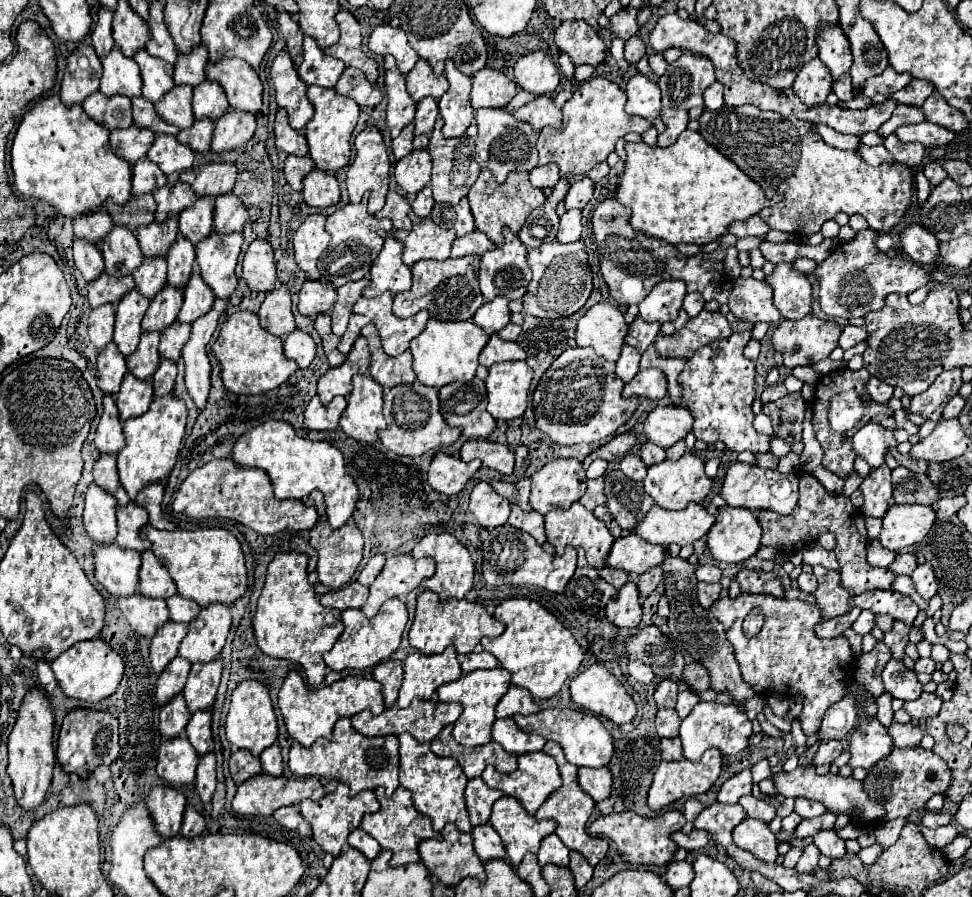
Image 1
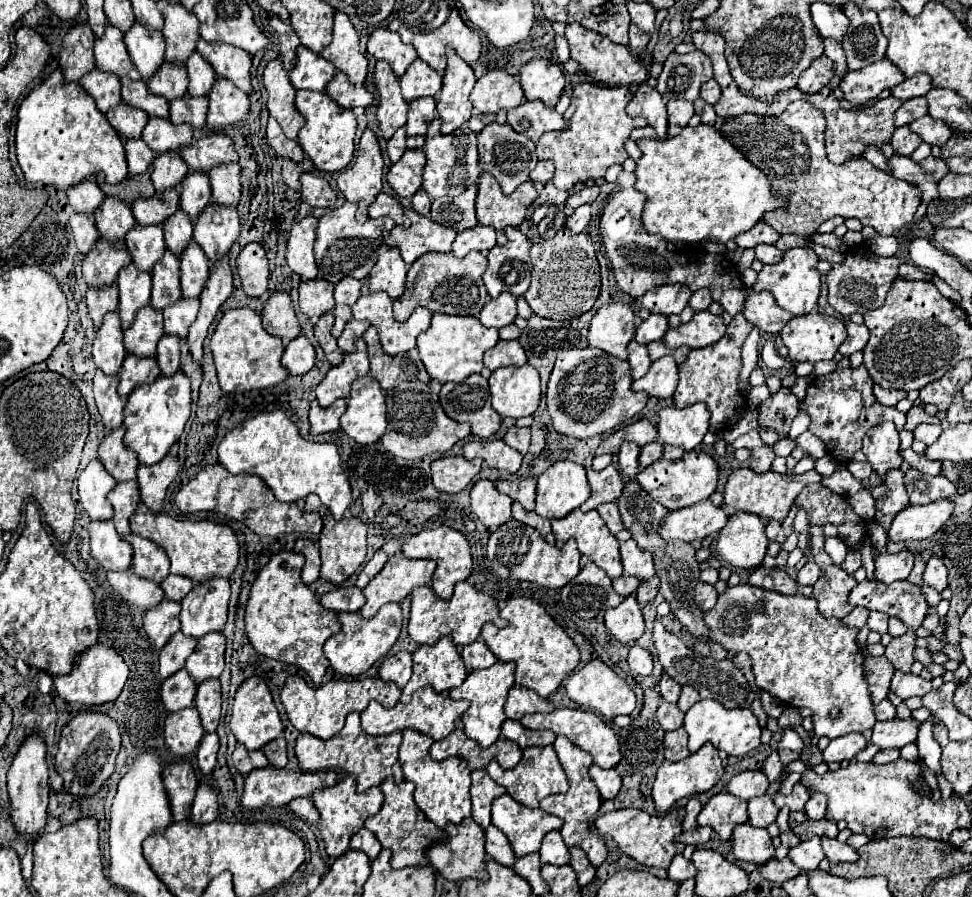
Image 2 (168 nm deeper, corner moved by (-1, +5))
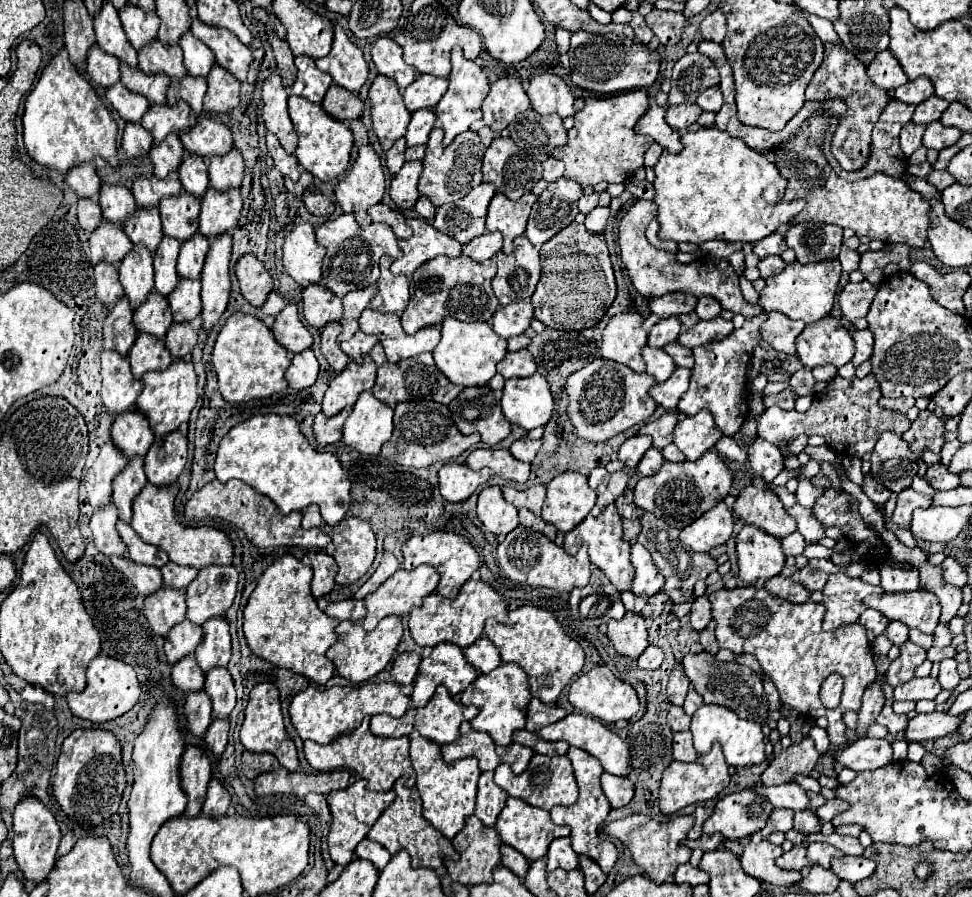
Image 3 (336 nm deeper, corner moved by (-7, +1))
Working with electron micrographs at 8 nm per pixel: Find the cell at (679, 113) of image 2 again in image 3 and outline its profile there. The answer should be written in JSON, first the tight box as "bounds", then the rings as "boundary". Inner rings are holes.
{"bounds":[665,103,701,133],"boundary":[[[683,103],[683,105],[675,105],[675,107],[669,105],[665,121],[677,133],[685,133],[687,127],[699,119],[699,115],[701,115],[701,107],[697,103]]]}

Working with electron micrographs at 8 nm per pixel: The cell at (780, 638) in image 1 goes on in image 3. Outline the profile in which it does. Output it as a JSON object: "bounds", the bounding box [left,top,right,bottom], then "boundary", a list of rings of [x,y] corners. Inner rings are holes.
{"bounds":[709,585,877,745],"boundary":[[[753,585],[737,587],[737,589],[721,589],[711,593],[709,599],[713,605],[713,621],[717,625],[715,637],[719,647],[729,649],[737,655],[741,653],[755,655],[767,677],[775,683],[781,703],[797,709],[799,713],[811,719],[829,715],[829,711],[823,707],[819,699],[821,683],[831,673],[839,673],[845,679],[843,697],[839,707],[833,709],[833,725],[827,727],[827,733],[831,743],[837,745],[847,743],[845,737],[847,725],[843,721],[843,715],[847,711],[855,711],[855,713],[859,711],[865,687],[877,677],[865,627],[861,627],[859,623],[851,623],[835,631],[823,631],[821,603],[813,603],[813,601],[801,605],[789,603]]]}

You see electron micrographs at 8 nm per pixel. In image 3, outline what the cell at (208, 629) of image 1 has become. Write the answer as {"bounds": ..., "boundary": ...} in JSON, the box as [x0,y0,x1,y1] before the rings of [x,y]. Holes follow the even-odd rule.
{"bounds":[187,567,235,625],"boundary":[[[205,567],[187,587],[187,619],[193,625],[203,625],[213,617],[225,617],[235,593],[235,567]]]}

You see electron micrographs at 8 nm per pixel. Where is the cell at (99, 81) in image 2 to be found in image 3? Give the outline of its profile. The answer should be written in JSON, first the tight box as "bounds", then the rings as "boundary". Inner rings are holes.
{"bounds":[87,47,119,89],"boundary":[[[91,47],[87,55],[87,73],[97,85],[107,89],[119,83],[119,59],[115,59],[113,55],[107,55],[99,47]]]}

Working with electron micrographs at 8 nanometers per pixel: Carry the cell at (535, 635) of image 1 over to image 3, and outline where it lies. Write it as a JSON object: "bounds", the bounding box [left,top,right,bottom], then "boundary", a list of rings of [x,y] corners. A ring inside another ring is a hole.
{"bounds":[485,605,583,703],"boundary":[[[525,605],[511,611],[509,619],[509,625],[501,625],[495,619],[487,619],[485,637],[489,637],[497,645],[503,661],[515,661],[517,665],[521,665],[521,669],[529,677],[529,689],[533,697],[541,699],[543,703],[553,703],[563,691],[563,687],[569,685],[571,679],[583,669],[581,645],[561,629],[553,613],[547,609]]]}

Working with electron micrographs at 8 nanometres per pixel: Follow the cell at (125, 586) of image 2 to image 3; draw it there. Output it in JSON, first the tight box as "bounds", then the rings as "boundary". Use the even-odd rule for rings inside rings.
{"bounds":[111,557,163,597],"boundary":[[[111,557],[111,561],[135,585],[135,589],[143,597],[149,597],[163,587],[163,579],[161,579],[159,569],[137,565],[137,563],[133,563],[131,559],[125,559],[125,557]]]}

